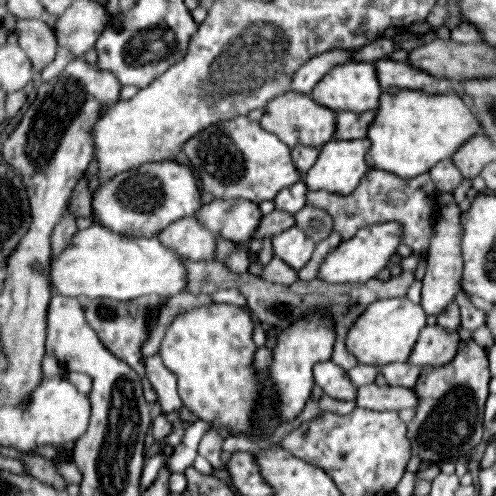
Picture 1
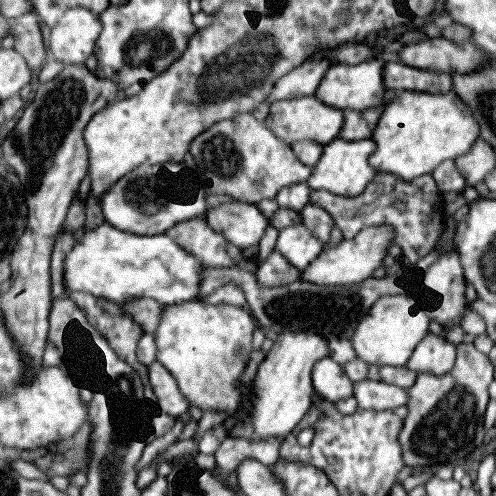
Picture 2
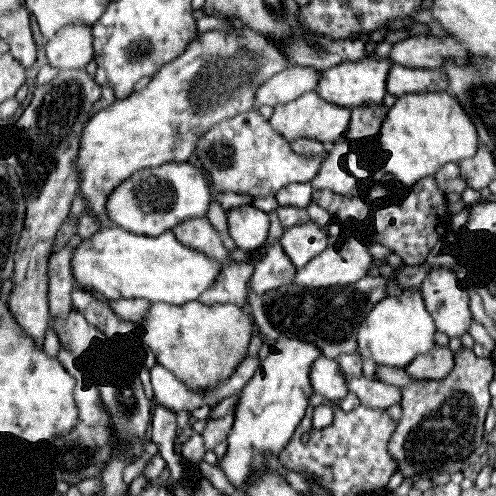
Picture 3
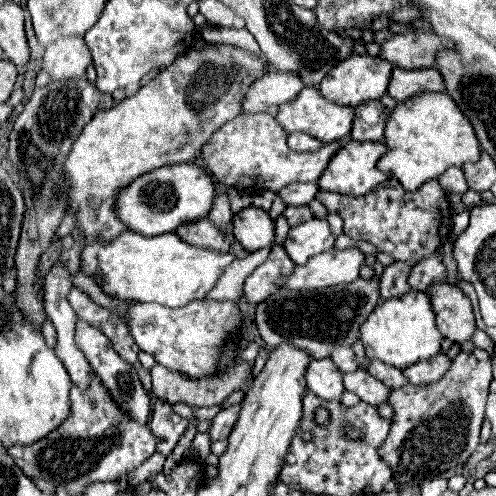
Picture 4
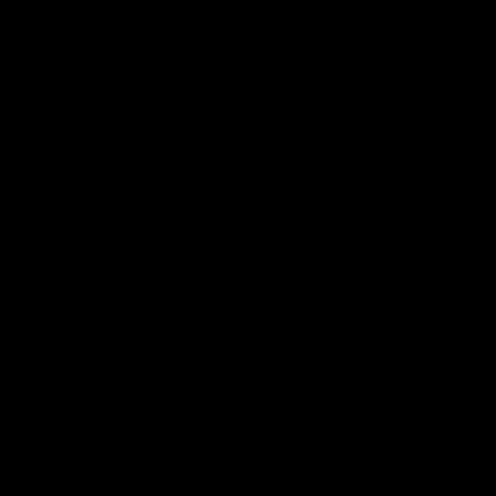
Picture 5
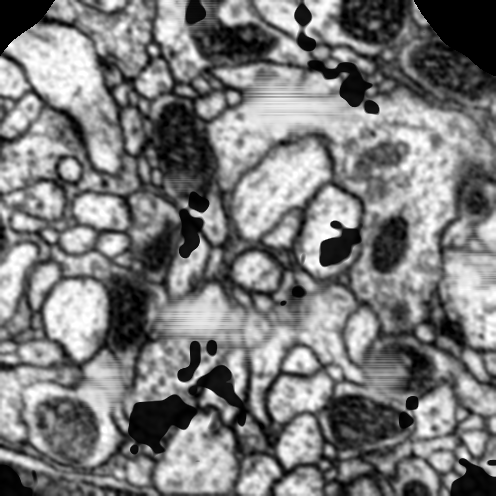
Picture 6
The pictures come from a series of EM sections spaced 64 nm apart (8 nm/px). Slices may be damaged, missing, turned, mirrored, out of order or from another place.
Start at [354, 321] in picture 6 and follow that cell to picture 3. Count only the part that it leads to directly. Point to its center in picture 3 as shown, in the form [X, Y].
[285, 87]

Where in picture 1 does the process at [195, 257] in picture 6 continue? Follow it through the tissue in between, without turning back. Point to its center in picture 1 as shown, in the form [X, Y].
[354, 261]

